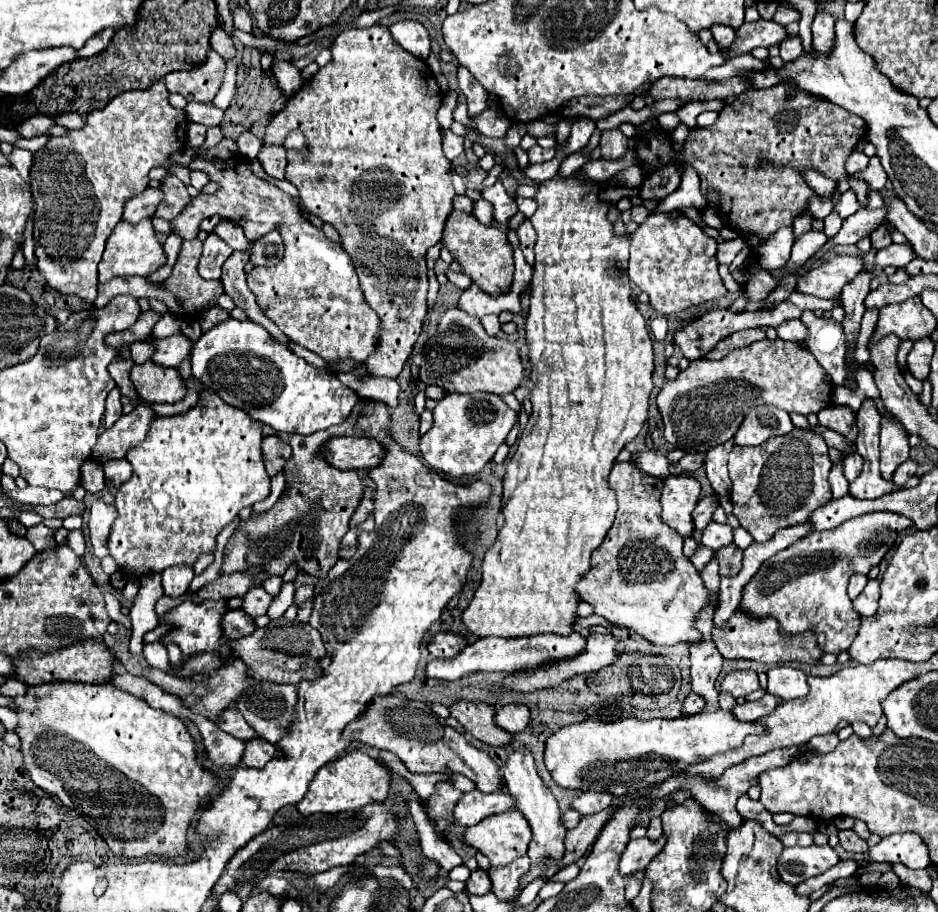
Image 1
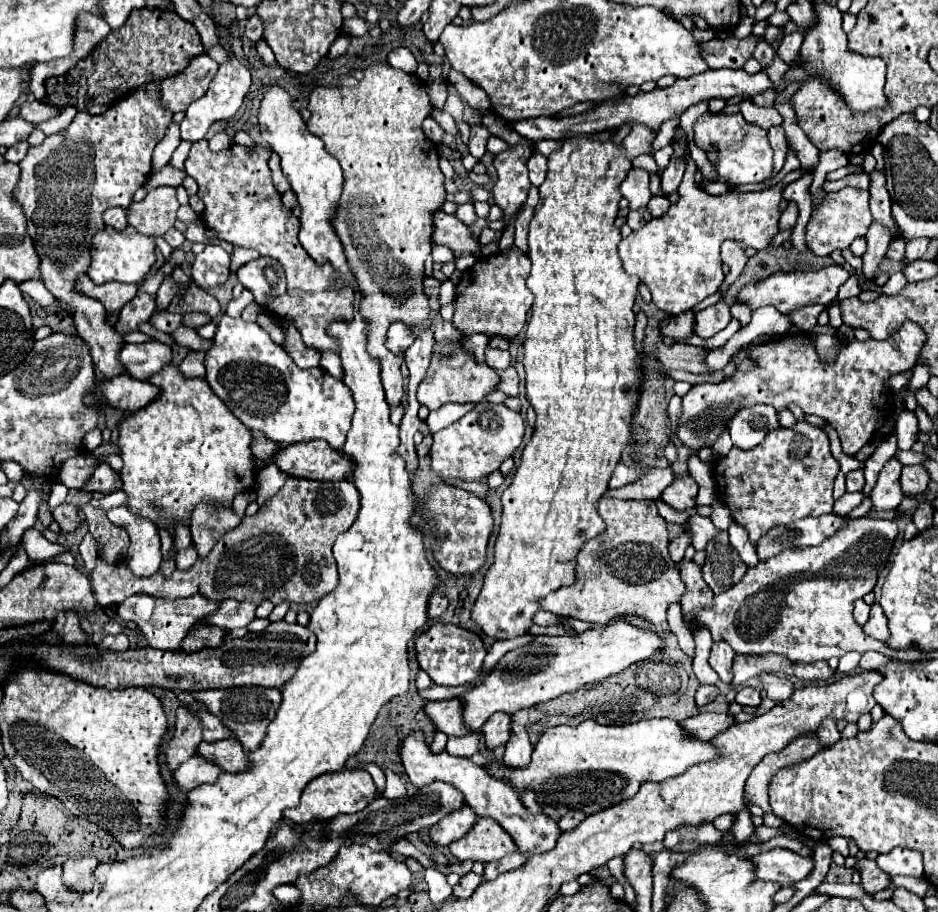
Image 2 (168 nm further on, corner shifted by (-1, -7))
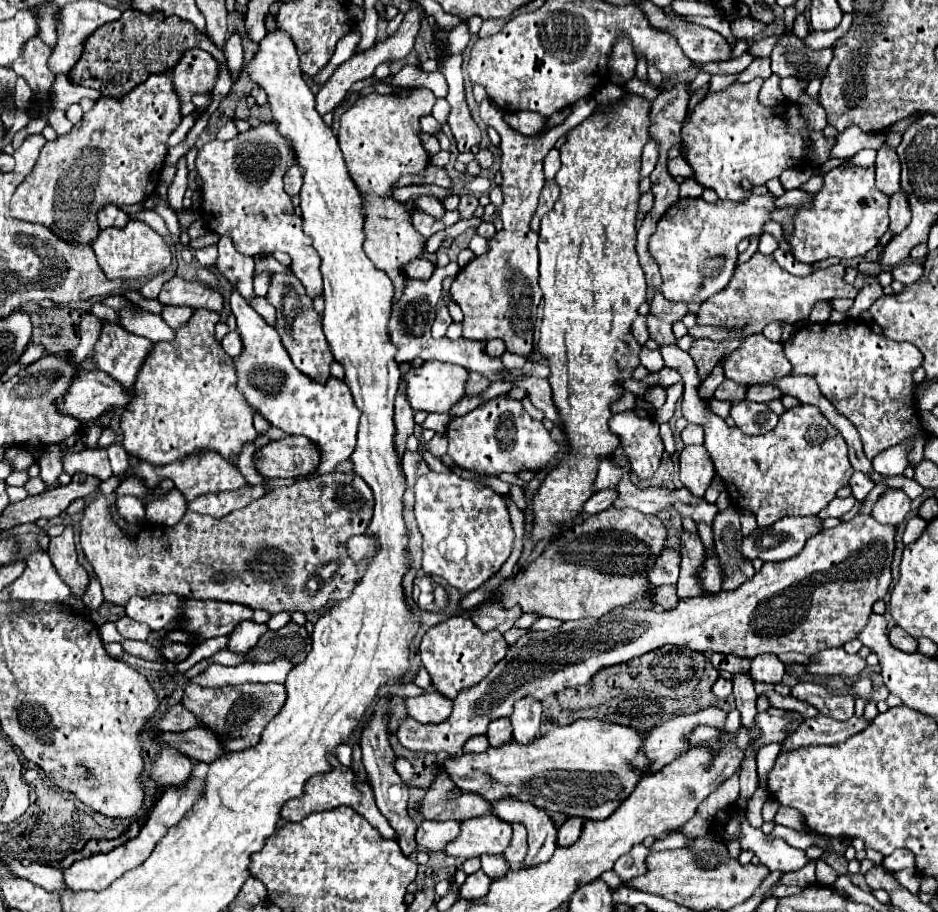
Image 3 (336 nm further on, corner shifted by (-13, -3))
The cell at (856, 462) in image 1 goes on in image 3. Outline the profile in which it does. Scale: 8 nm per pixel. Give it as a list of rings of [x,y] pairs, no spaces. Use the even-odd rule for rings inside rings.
[[[855,471],[853,477],[851,477],[849,487],[851,487],[851,495],[853,495],[857,501],[863,501],[863,499],[867,497],[867,493],[875,487],[875,483],[873,483],[865,473]]]

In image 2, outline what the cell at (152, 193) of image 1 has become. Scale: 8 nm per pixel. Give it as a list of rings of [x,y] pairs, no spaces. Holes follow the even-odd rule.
[[[123,207],[107,209],[105,215],[103,215],[103,221],[105,221],[105,225],[115,227],[115,229],[121,231],[125,225],[129,225],[129,223],[127,223],[127,209],[123,209]]]

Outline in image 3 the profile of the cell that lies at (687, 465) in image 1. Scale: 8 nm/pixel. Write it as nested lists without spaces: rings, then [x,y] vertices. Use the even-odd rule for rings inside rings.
[[[605,489],[605,491],[593,493],[593,495],[589,497],[589,501],[585,501],[585,507],[581,509],[581,515],[601,513],[601,511],[609,509],[615,499],[617,499],[617,491],[615,491],[615,489]]]

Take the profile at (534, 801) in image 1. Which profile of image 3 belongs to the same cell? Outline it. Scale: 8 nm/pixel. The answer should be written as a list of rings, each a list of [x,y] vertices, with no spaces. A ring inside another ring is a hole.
[[[531,695],[519,699],[513,705],[513,713],[509,719],[513,725],[513,739],[517,743],[533,741],[541,725],[541,701],[533,699]]]

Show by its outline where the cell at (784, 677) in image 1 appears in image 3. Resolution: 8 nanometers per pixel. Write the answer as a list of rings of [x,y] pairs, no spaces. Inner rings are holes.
[[[761,653],[761,655],[753,657],[749,673],[751,673],[753,681],[777,685],[777,683],[781,683],[781,677],[785,675],[785,665],[781,663],[781,659],[777,655]]]

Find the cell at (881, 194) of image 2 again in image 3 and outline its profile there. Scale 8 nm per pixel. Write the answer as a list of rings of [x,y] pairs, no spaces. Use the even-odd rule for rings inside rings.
[[[885,143],[877,149],[877,189],[885,195],[893,195],[899,187],[899,159],[893,147],[887,147]]]

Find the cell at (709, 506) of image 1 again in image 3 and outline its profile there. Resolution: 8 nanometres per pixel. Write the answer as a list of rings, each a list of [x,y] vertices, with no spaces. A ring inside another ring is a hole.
[[[665,549],[663,555],[659,555],[657,563],[653,565],[653,569],[647,575],[649,583],[653,583],[655,587],[659,587],[663,583],[675,585],[677,583],[677,577],[679,577],[679,561],[681,561],[679,551]]]

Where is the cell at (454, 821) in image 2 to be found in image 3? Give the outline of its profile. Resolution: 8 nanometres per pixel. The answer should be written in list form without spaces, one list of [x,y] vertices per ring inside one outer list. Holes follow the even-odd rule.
[[[423,821],[417,827],[415,841],[427,851],[443,851],[443,847],[453,841],[459,833],[459,821]]]

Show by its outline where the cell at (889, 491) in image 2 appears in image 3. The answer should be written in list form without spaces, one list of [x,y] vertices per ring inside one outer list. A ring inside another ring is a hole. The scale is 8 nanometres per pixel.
[[[887,489],[879,497],[879,501],[877,501],[877,505],[875,505],[871,515],[879,523],[883,523],[883,525],[899,527],[905,521],[909,509],[911,509],[911,501],[905,495],[905,491],[901,491],[901,489]]]

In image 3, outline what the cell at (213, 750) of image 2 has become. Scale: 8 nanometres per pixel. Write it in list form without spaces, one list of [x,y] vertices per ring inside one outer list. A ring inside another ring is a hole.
[[[193,727],[193,729],[177,731],[177,733],[161,733],[159,741],[185,753],[191,761],[211,763],[219,755],[225,753],[223,745],[217,741],[217,737],[205,727]]]

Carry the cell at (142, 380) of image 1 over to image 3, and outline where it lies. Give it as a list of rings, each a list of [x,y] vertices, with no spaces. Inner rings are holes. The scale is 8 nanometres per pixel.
[[[77,369],[67,395],[57,399],[57,411],[83,423],[95,421],[111,409],[123,409],[129,395],[103,371]]]

